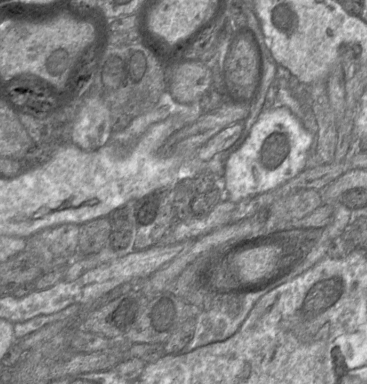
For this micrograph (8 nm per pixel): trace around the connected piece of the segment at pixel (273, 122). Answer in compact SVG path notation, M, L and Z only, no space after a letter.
M268 106L251 127L244 142L232 152L224 166L225 198L240 202L274 190L296 177L304 168L313 134L283 106Z

